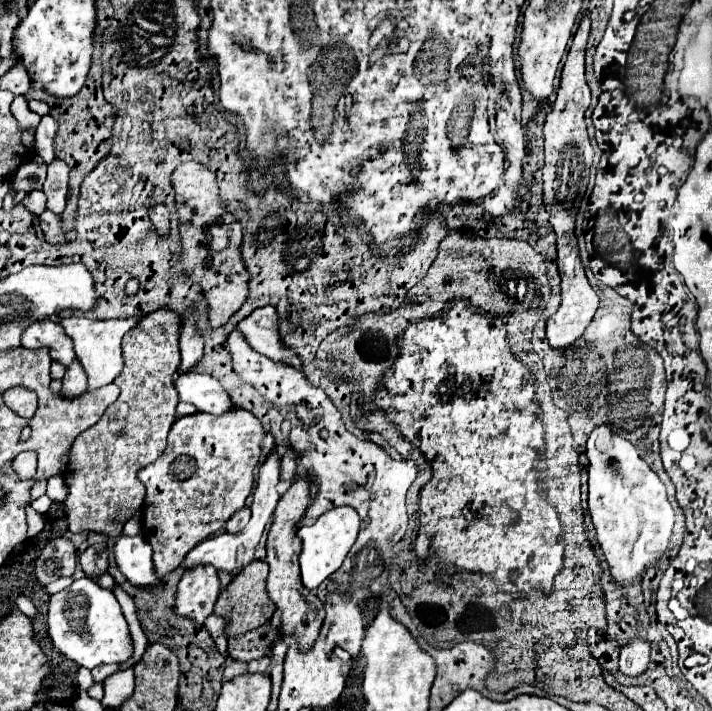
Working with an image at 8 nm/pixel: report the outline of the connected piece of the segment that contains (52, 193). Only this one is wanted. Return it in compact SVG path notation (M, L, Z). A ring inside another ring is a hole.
M54 159L48 165L48 177L44 183L44 193L48 197L48 209L56 215L60 215L66 207L64 195L68 191L68 173L70 173L70 167L60 159Z

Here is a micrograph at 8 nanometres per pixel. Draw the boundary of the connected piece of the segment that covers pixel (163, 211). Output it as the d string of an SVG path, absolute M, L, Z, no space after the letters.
M166 205L152 207L150 221L152 221L152 225L154 225L154 229L158 231L160 237L168 237L170 235L170 213L168 213Z

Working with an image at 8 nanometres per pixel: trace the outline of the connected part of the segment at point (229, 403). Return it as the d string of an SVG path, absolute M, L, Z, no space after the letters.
M204 373L178 375L174 383L180 395L180 401L196 405L198 411L224 415L232 409L238 409L238 405L230 399L226 389L212 375L204 375Z

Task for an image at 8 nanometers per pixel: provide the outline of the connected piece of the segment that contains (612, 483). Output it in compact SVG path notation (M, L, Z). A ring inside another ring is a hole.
M600 425L590 433L586 457L590 475L588 513L614 581L626 585L666 551L672 535L674 511L658 475L640 459L636 447L612 433L610 427Z

